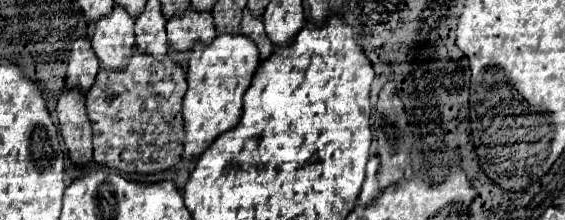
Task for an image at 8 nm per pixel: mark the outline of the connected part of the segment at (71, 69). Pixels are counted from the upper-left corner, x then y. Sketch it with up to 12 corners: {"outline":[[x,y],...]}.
{"outline":[[78,38],[68,56],[68,86],[86,92],[100,60],[90,38]]}

